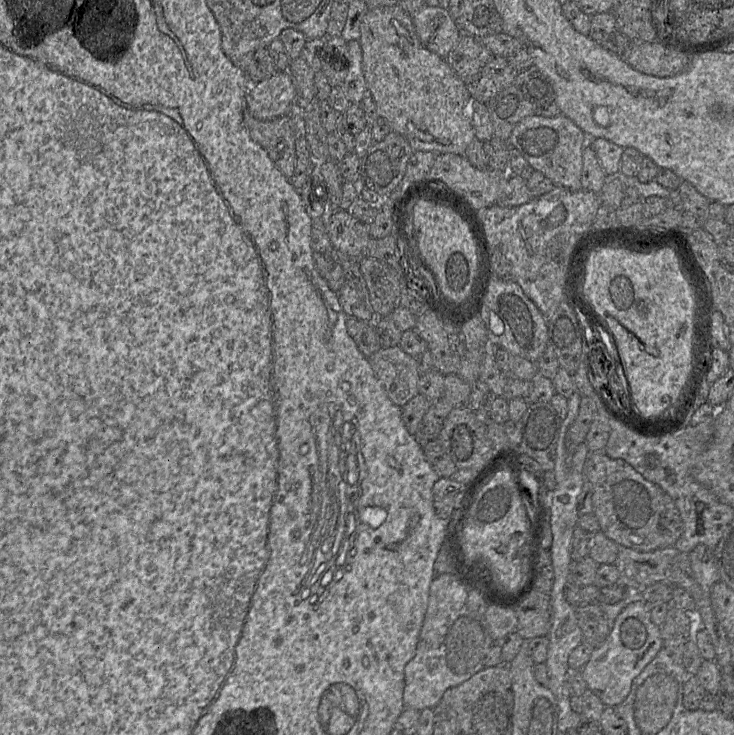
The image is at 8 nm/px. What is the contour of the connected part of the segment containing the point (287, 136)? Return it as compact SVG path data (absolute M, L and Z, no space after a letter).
M246 96L243 103L243 114L245 115L245 129L249 136L259 144L267 153L273 164L290 179L295 170L295 128L293 120L289 116L283 116L274 120L256 120L249 114L246 108Z

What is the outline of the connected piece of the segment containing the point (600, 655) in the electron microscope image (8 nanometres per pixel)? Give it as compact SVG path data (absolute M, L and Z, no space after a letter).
M630 598L617 616L606 640L594 648L590 660L581 670L588 690L606 707L615 707L624 701L630 692L633 679L663 648L660 627L651 621L650 606L640 598Z

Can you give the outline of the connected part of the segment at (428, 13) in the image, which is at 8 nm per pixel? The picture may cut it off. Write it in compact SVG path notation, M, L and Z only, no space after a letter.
M425 4L412 16L412 21L423 46L444 59L462 36L448 9Z

